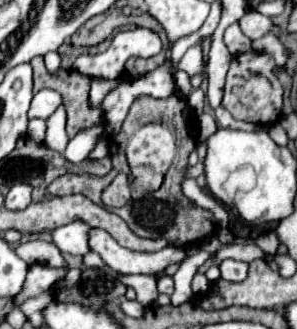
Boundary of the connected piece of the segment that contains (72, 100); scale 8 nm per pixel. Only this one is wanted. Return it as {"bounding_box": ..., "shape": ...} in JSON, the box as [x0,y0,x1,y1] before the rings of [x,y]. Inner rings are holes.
{"bounding_box":[31,57,103,137],"shape":[[[35,57],[31,61],[33,67],[33,91],[37,93],[39,89],[53,89],[63,97],[63,105],[67,111],[67,135],[75,137],[79,129],[91,127],[99,123],[103,117],[99,115],[99,107],[91,109],[89,105],[89,89],[91,89],[91,79],[79,75],[77,71],[55,71],[49,73],[43,57]]]}

